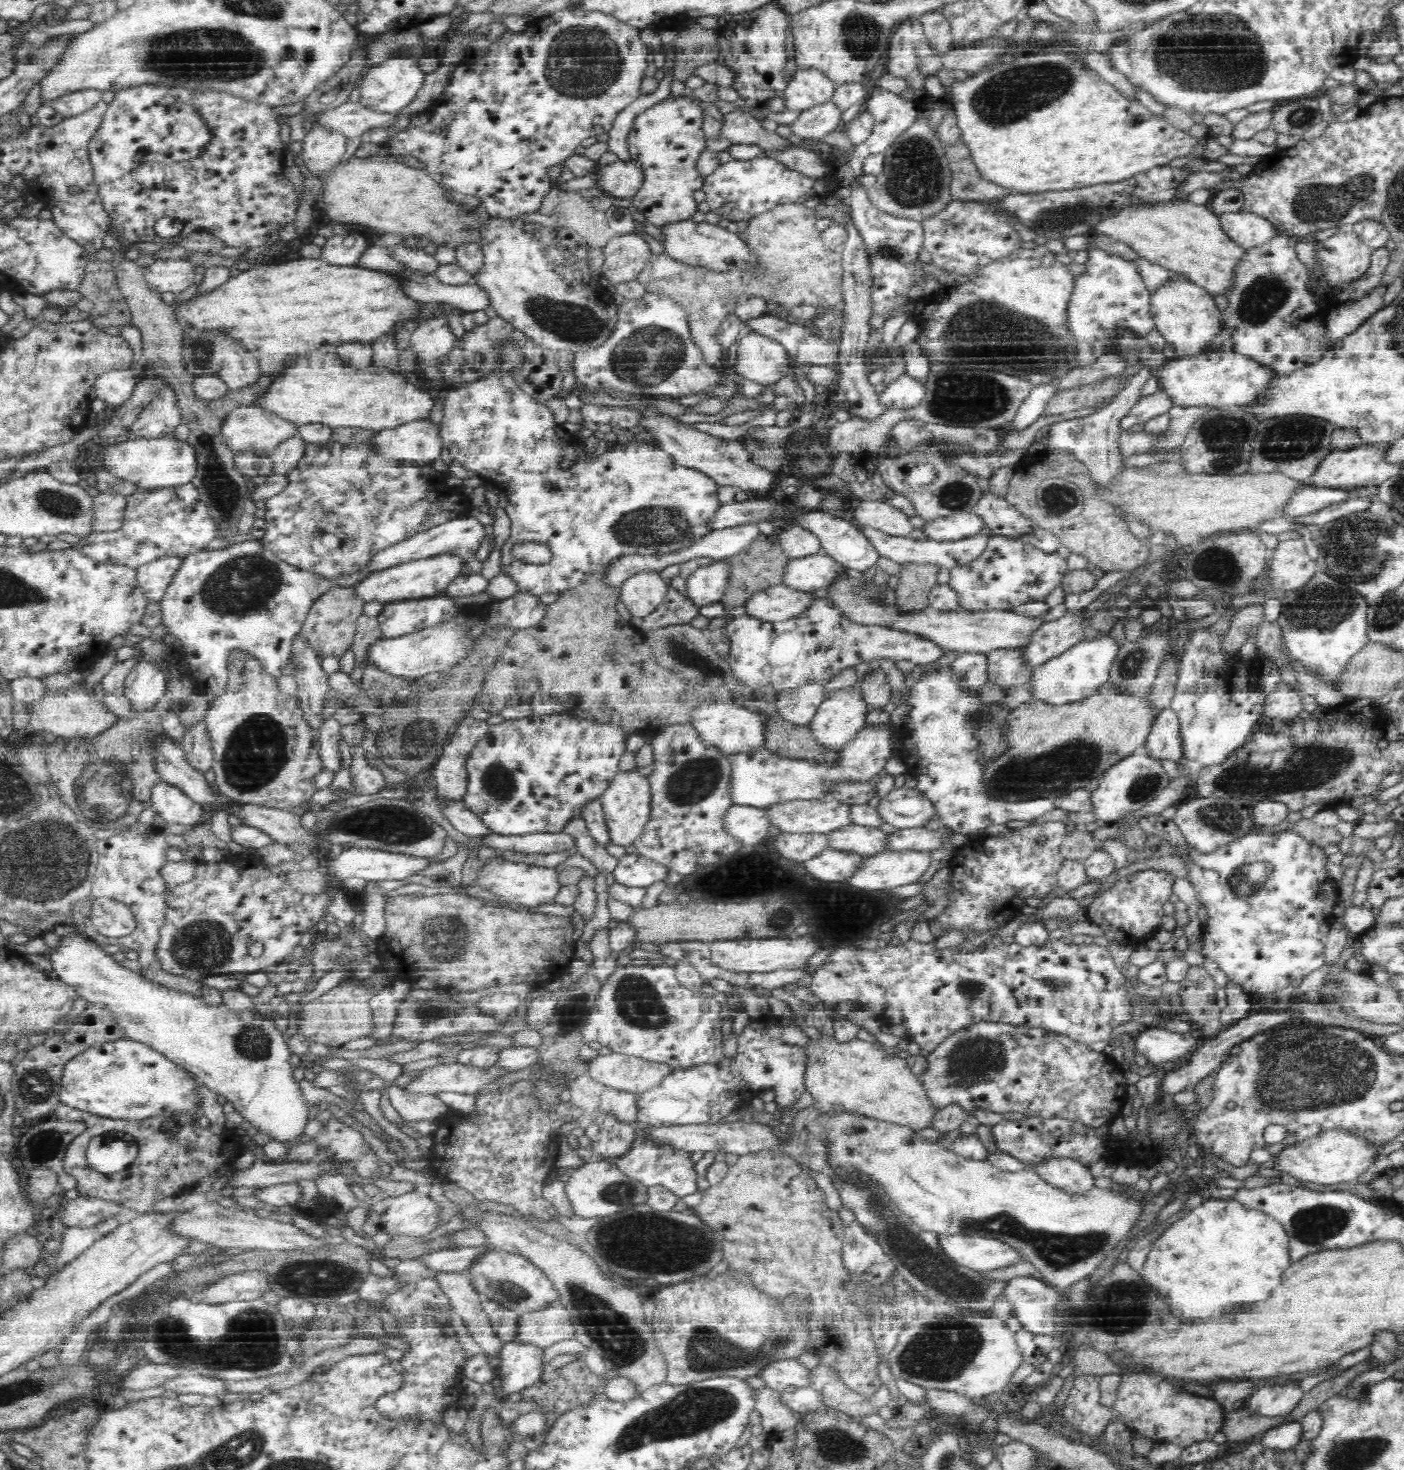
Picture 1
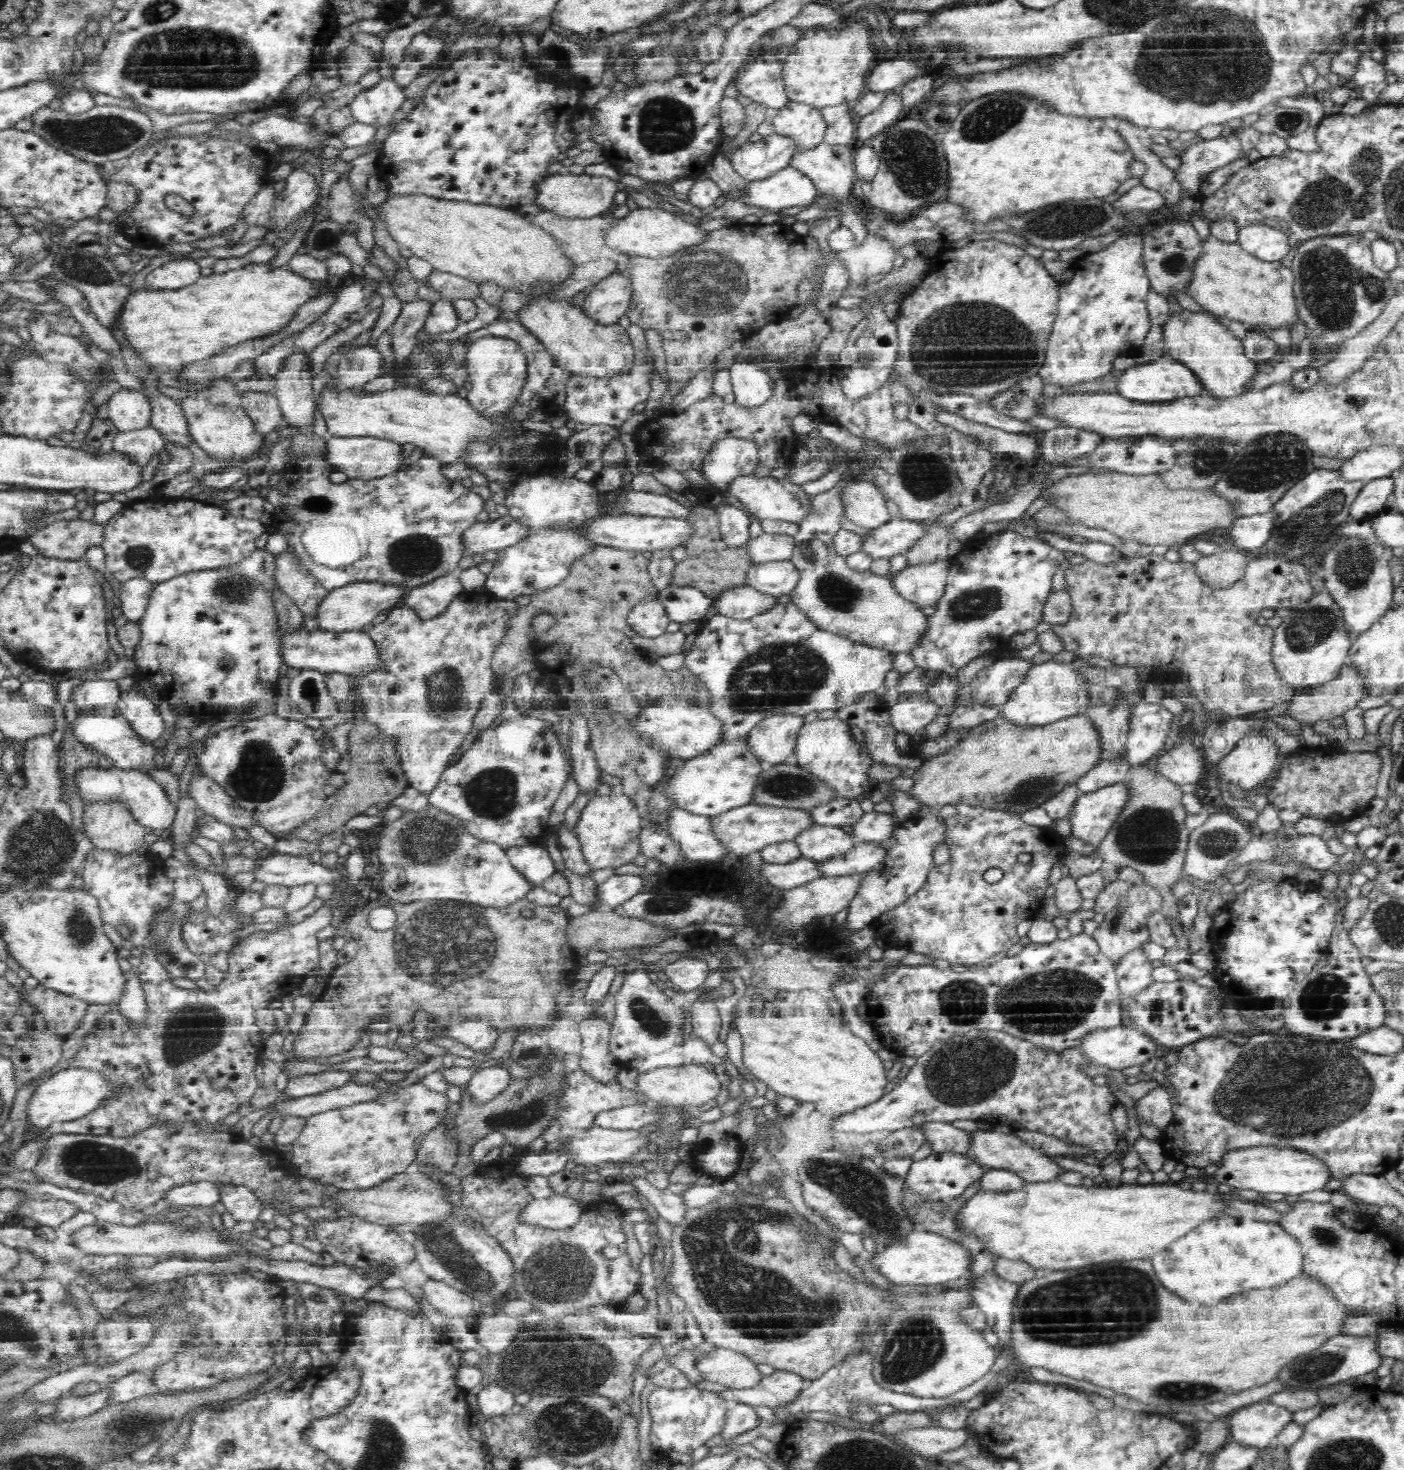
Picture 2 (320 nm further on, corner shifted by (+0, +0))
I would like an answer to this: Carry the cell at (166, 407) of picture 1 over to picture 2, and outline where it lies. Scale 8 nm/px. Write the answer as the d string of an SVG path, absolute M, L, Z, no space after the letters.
M153 424L132 428L132 430L119 430L113 442L113 450L125 452L138 464L146 465L153 454L165 448L167 438Z

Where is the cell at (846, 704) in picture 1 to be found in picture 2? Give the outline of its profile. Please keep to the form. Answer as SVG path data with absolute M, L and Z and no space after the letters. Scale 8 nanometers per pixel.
M837 716L828 719L815 719L804 723L793 751L798 758L798 765L816 774L826 781L828 786L835 788L840 797L856 798L872 791L875 786L869 782L867 773L873 760L869 754L855 742L851 724Z

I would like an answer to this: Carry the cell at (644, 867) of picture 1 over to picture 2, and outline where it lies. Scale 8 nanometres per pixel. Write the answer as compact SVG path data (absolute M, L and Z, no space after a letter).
M618 874L608 878L600 885L600 898L603 902L599 910L612 910L618 905L622 905L628 898L643 891L645 875Z

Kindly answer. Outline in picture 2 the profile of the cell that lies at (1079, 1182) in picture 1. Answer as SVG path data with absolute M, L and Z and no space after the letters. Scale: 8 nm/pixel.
M1000 1128L976 1131L971 1150L967 1155L985 1168L1008 1168L1021 1176L1025 1182L1046 1183L1060 1178L1066 1172L1054 1157L1048 1156L1037 1148L1032 1148L1016 1135Z

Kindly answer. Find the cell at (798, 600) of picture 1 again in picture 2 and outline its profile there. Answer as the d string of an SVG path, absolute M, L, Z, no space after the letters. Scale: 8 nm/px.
M748 584L723 592L714 600L720 614L738 620L751 619L768 612L778 604L778 596L760 592Z

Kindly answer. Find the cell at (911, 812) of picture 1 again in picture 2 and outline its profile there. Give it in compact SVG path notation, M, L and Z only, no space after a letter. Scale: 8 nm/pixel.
M866 812L853 826L853 835L858 842L882 842L892 838L899 820L886 812Z

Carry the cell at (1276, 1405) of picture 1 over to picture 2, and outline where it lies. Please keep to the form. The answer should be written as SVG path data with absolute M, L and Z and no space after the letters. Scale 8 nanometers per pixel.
M1266 1400L1236 1409L1228 1417L1231 1441L1262 1449L1293 1421L1294 1411Z

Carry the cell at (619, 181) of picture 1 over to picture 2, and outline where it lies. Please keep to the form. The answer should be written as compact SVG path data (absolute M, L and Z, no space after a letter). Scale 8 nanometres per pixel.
M567 171L550 175L539 186L537 204L546 210L553 210L566 216L590 218L598 214L610 213L614 207L614 196L621 190L618 179L609 176L590 176L589 174L571 174Z

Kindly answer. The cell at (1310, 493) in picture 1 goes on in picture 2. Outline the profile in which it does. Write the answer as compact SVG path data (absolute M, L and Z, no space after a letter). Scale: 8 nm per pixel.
M1277 510L1270 512L1256 512L1250 516L1240 516L1231 528L1231 539L1234 546L1240 550L1254 554L1264 547L1270 540L1275 524L1279 521L1280 513Z

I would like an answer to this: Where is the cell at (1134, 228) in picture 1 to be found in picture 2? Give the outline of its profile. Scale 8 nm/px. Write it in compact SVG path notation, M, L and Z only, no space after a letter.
M1210 233L1206 240L1200 240L1201 252L1191 269L1190 281L1184 286L1185 292L1206 311L1226 321L1240 321L1252 326L1267 325L1272 329L1291 328L1297 322L1294 284L1291 268L1282 266L1279 261L1262 261L1242 249L1237 241L1220 240Z

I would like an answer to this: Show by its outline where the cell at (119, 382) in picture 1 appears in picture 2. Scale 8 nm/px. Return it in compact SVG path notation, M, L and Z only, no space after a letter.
M124 387L114 392L107 404L109 419L119 430L132 430L150 424L151 405L140 390Z

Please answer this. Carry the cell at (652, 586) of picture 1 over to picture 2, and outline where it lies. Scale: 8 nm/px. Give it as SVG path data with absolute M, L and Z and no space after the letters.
M657 598L638 600L627 614L627 623L642 636L660 636L670 622L663 602Z

